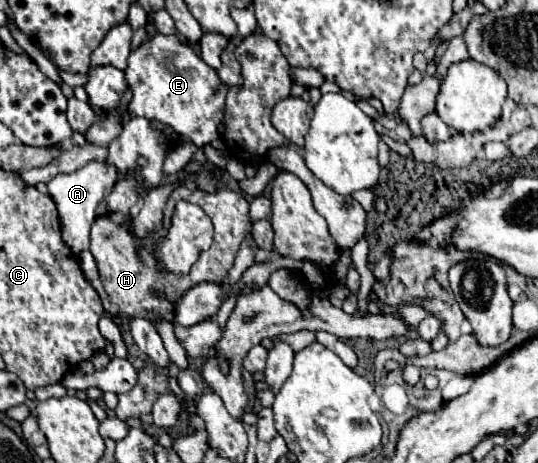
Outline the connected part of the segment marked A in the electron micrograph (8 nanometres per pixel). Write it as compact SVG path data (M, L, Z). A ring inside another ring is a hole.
M89 162L87 166L71 172L71 174L57 174L55 178L49 180L47 190L49 190L49 196L53 198L53 202L57 204L57 210L59 210L63 240L75 254L89 248L91 218L97 216L97 206L103 202L105 190L111 188L117 180L119 180L117 168L107 164L107 162Z

